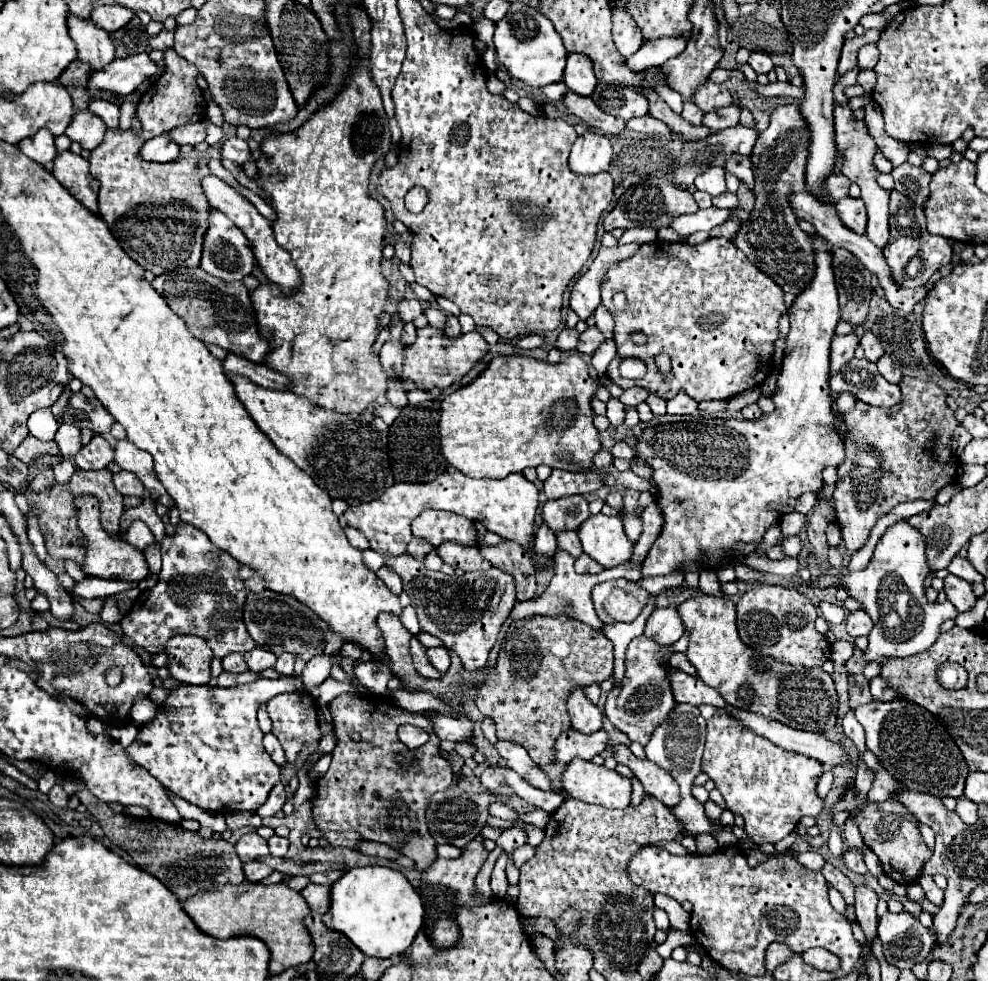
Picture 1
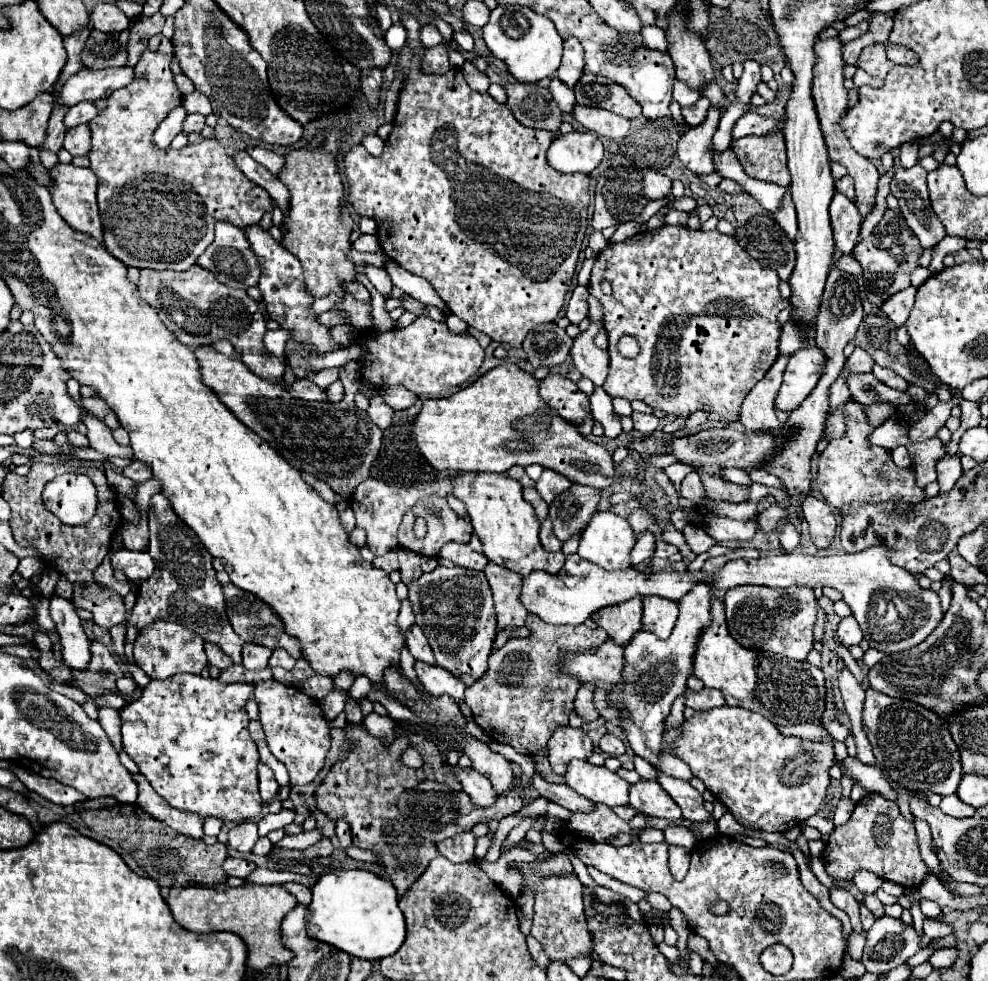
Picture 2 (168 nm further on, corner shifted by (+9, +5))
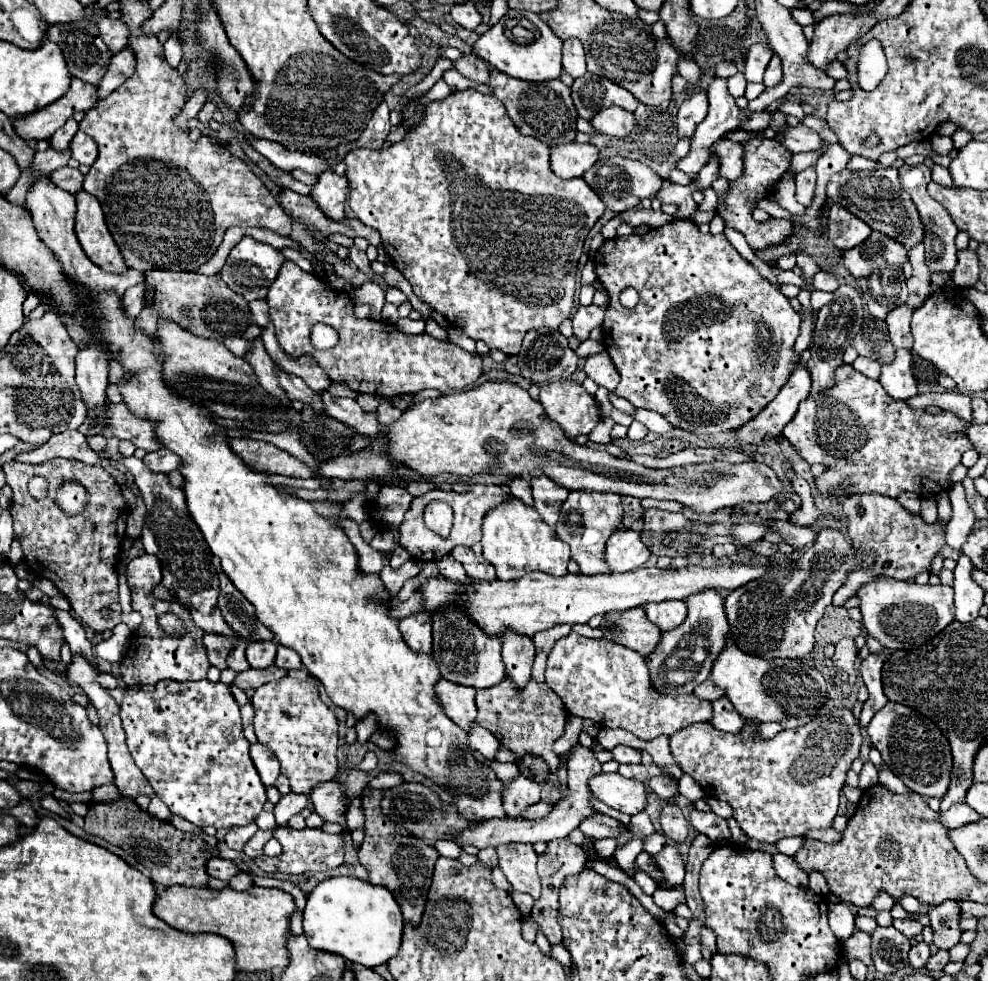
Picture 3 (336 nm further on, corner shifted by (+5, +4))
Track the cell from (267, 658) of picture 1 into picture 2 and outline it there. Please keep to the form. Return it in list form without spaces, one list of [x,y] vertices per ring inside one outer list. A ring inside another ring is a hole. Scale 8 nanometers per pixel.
[[[243,644],[243,666],[249,670],[261,670],[267,668],[271,650],[267,646],[259,646],[259,644]]]

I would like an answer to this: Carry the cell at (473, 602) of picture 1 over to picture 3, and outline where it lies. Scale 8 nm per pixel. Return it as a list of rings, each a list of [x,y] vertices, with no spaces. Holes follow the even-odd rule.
[[[457,609],[435,613],[433,617],[433,659],[439,665],[443,679],[473,689],[489,689],[505,679],[501,659],[501,639],[485,635],[469,617]]]

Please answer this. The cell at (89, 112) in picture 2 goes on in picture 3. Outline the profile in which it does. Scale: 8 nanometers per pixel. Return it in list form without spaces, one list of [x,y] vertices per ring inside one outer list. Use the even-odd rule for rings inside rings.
[[[69,119],[61,129],[57,129],[57,131],[53,133],[53,137],[49,139],[49,143],[55,147],[55,151],[67,151],[73,135],[77,133],[77,129],[79,129],[77,121],[75,121],[75,119]]]

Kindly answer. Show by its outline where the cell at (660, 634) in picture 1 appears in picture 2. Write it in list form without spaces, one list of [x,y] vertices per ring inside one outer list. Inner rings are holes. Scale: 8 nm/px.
[[[661,596],[643,598],[643,620],[641,620],[643,630],[653,632],[659,638],[667,638],[677,622],[677,616],[679,616],[677,602],[665,600]]]

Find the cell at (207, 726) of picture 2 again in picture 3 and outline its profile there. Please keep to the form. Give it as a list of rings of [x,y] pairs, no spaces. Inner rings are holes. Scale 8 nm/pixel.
[[[159,681],[149,687],[129,687],[121,701],[121,721],[127,735],[127,747],[135,765],[151,783],[155,795],[169,807],[171,813],[191,821],[197,827],[213,825],[229,829],[251,823],[263,809],[267,795],[265,785],[253,769],[249,757],[249,741],[243,737],[239,705],[235,703],[229,685],[201,681]]]

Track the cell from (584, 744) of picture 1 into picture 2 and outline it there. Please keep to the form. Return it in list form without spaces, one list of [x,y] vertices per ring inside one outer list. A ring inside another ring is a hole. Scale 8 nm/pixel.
[[[605,734],[601,736],[599,740],[599,750],[605,754],[605,756],[621,756],[625,752],[625,744],[621,738],[613,736],[613,734]]]

